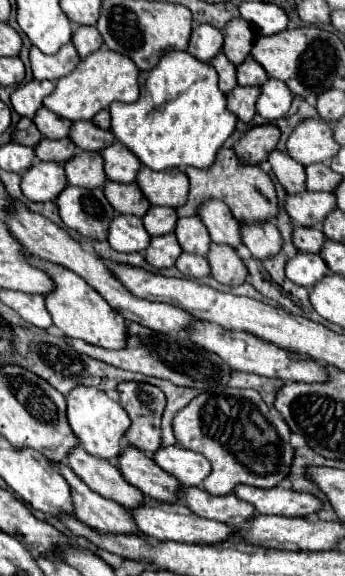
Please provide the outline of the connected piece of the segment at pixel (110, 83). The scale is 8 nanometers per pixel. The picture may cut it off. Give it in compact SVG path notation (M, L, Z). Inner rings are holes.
M102 47L90 53L88 59L82 59L72 73L58 79L56 89L44 99L44 107L58 113L64 119L80 121L80 119L92 119L100 109L110 107L110 103L114 101L134 103L138 95L140 95L138 67L132 63L130 57L122 57L120 53Z

